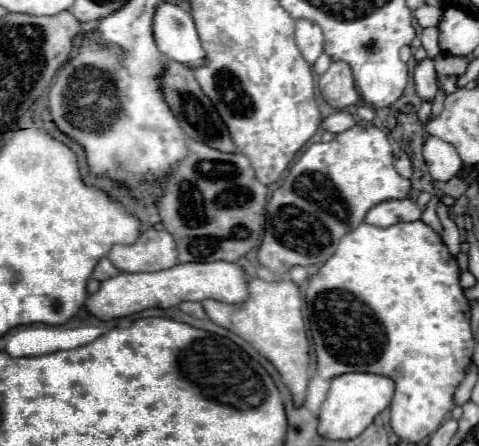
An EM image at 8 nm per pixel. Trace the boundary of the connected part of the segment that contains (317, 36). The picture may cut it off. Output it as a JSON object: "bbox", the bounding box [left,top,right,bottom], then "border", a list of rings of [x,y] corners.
{"bbox":[296,19,324,65],"border":[[[298,19],[296,21],[296,45],[300,47],[304,59],[314,65],[314,61],[322,55],[324,51],[324,37],[322,29],[308,21],[308,19]]]}

